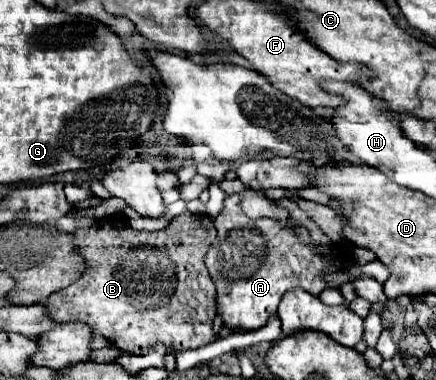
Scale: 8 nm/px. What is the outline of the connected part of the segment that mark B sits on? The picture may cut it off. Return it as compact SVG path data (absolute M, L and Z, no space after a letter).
M183 212L175 216L165 230L139 232L133 230L127 218L107 218L99 226L77 228L73 232L75 248L85 260L83 276L71 286L51 294L43 306L55 322L85 322L93 334L107 338L119 350L131 354L145 354L147 348L161 342L175 350L193 350L215 340L215 284L205 268L205 254L215 238L213 220L207 214Z

